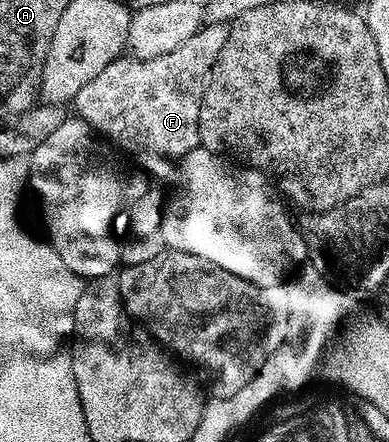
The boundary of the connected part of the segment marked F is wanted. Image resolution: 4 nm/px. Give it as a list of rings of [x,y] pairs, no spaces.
[[[216,26],[209,36],[198,34],[194,38],[186,38],[178,50],[170,50],[170,54],[158,54],[158,58],[138,60],[121,58],[116,60],[94,82],[86,82],[82,90],[78,90],[74,101],[75,115],[85,120],[93,132],[105,141],[117,144],[138,167],[152,176],[173,175],[174,169],[184,156],[201,147],[198,134],[198,110],[202,106],[202,94],[208,84],[208,75],[222,50],[228,37],[227,27]]]

